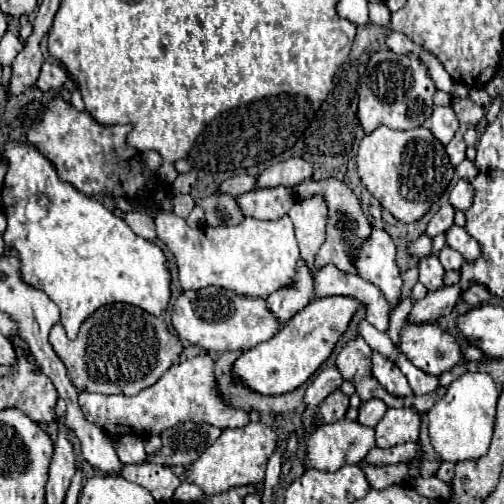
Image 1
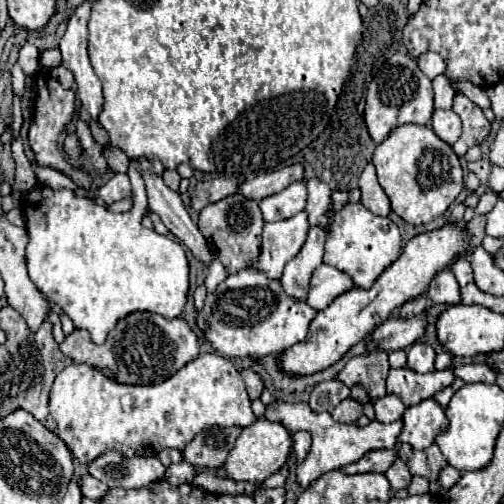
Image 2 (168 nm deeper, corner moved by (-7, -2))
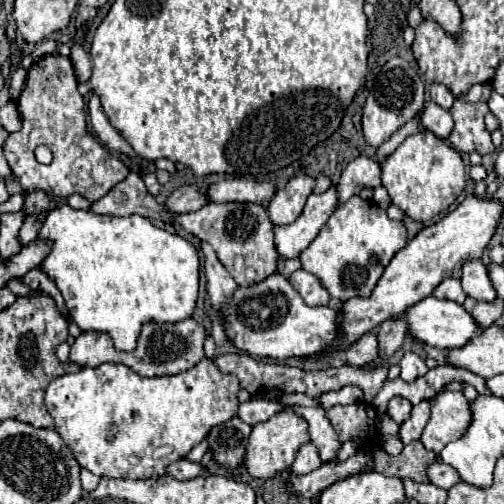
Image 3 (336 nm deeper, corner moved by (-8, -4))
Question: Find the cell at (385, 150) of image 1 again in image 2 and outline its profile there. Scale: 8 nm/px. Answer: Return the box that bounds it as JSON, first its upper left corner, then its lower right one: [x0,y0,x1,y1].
[373,124,463,224]

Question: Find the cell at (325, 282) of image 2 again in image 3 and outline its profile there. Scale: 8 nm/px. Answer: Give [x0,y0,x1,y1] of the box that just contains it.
[290,270,330,306]

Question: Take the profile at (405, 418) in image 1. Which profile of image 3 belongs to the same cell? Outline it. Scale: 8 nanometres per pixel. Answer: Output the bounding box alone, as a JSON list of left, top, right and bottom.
[420,392,470,454]

